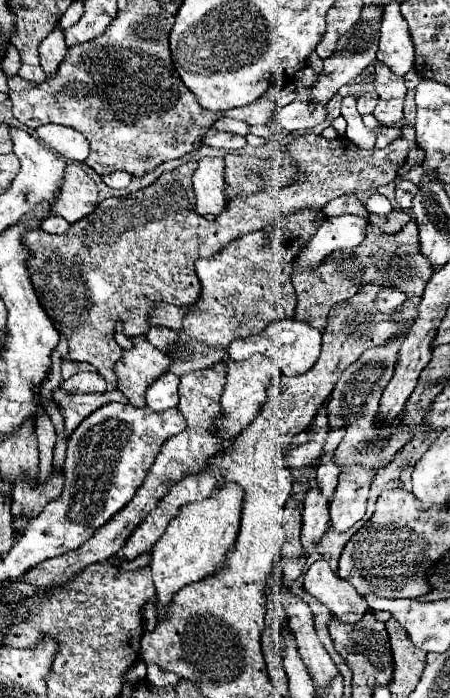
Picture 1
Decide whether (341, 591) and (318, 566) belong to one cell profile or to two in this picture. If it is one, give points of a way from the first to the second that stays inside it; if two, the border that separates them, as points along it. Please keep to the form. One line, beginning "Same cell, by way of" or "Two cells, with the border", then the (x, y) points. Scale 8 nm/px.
Same cell, by way of (324, 572)

